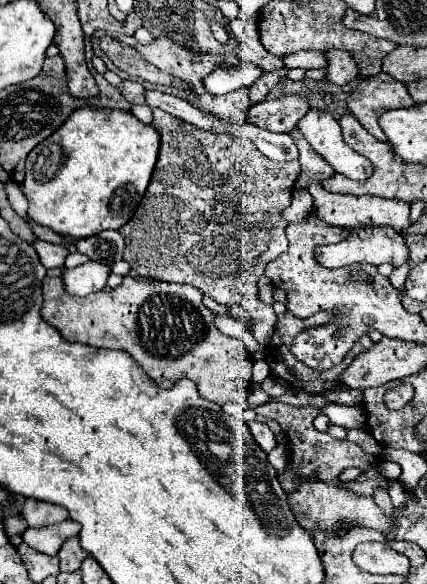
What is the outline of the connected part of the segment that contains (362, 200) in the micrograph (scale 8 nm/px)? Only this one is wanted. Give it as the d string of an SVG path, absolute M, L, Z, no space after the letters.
M313 183L309 185L309 193L313 195L315 201L315 211L317 217L323 219L329 225L335 227L373 227L373 225L387 225L393 227L397 233L405 233L411 227L409 221L409 205L401 203L401 201L393 201L393 199L381 199L375 195L339 195L339 193L329 193L321 187L321 183Z

